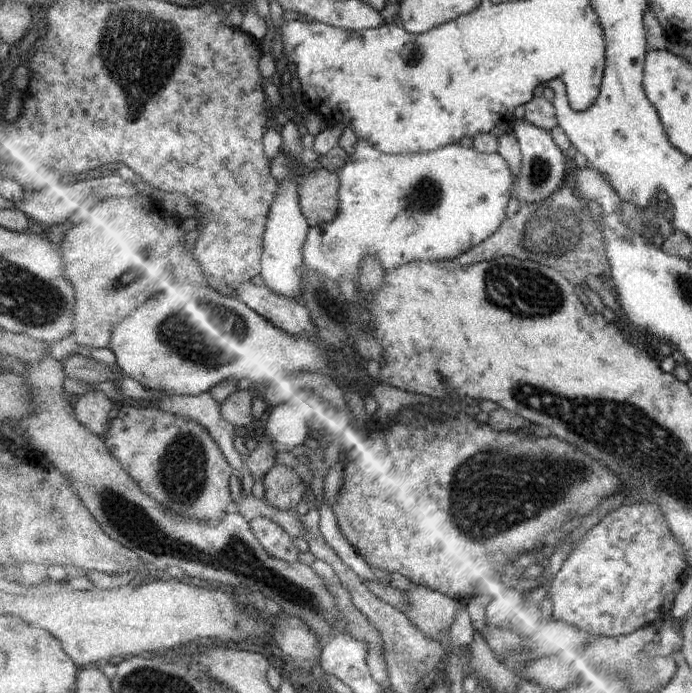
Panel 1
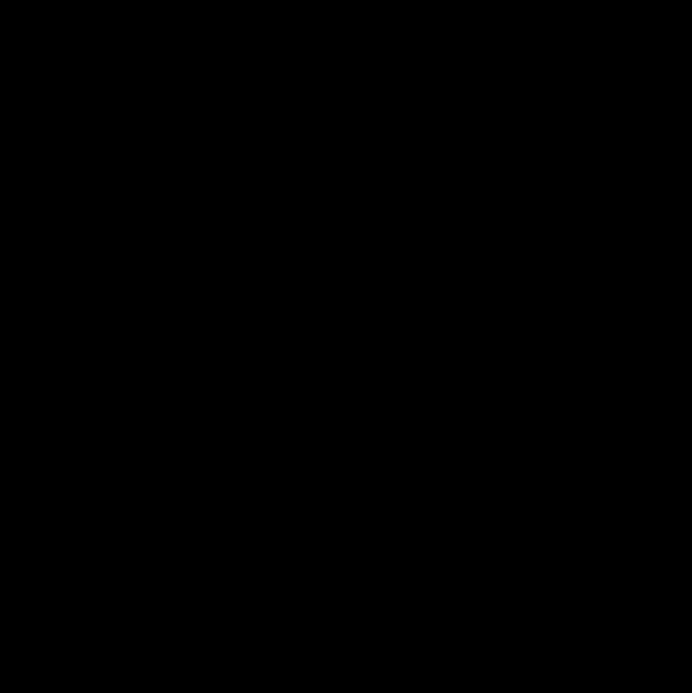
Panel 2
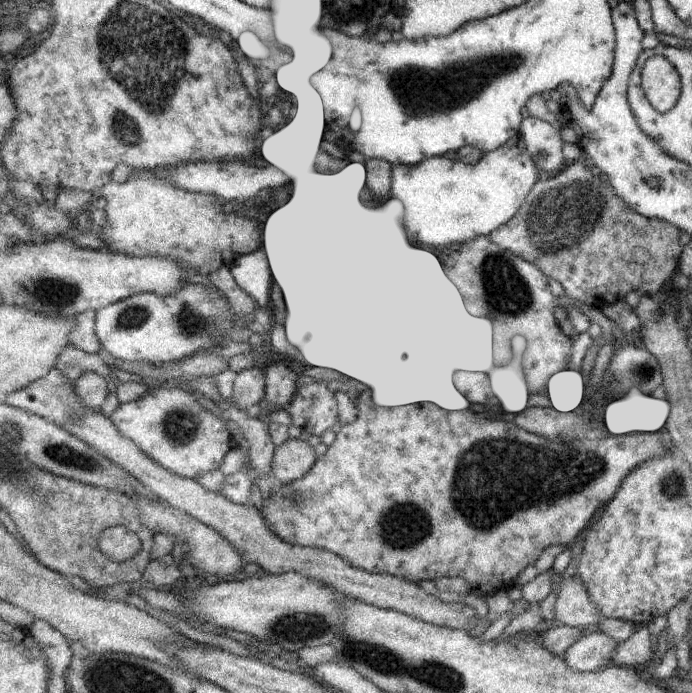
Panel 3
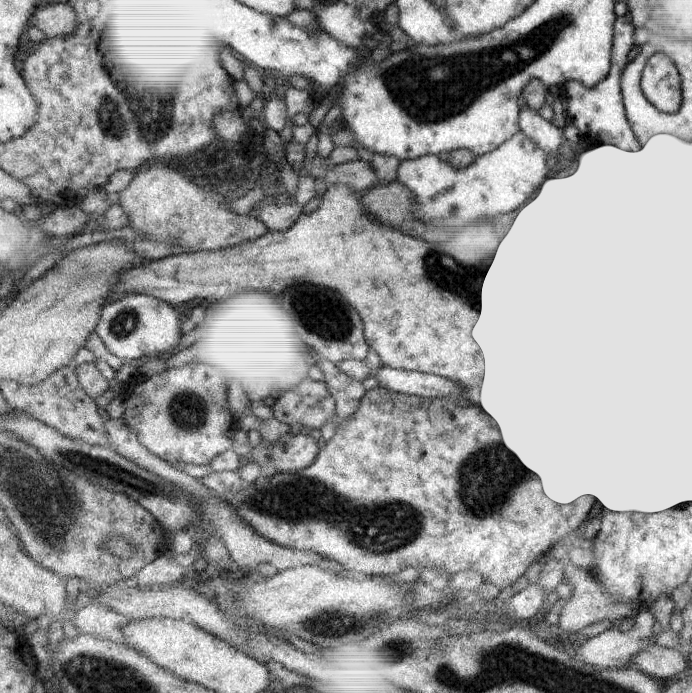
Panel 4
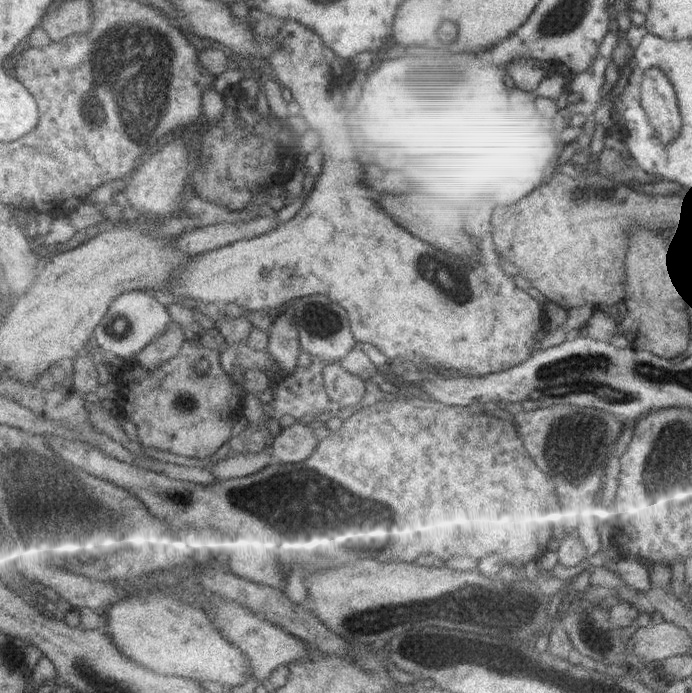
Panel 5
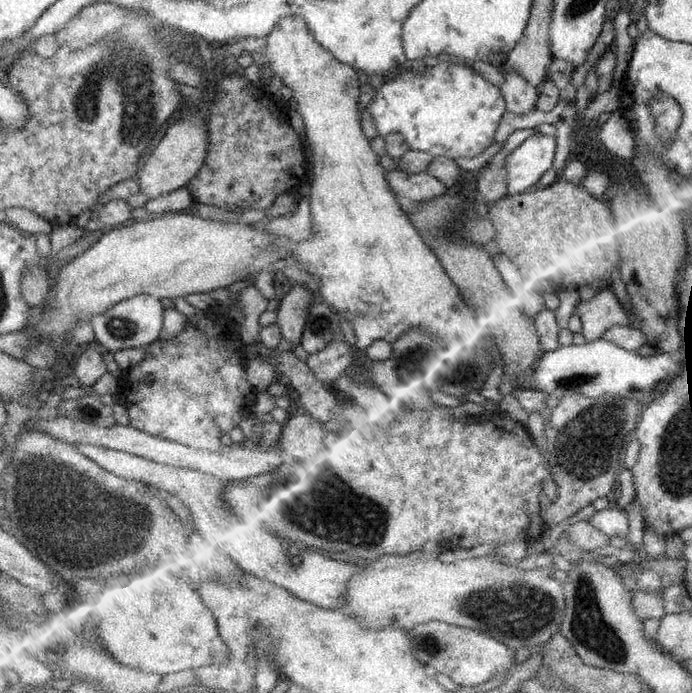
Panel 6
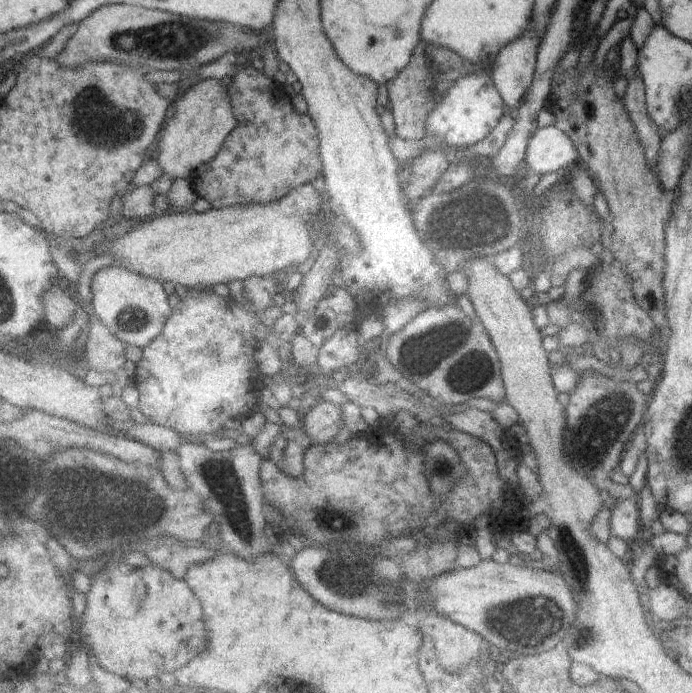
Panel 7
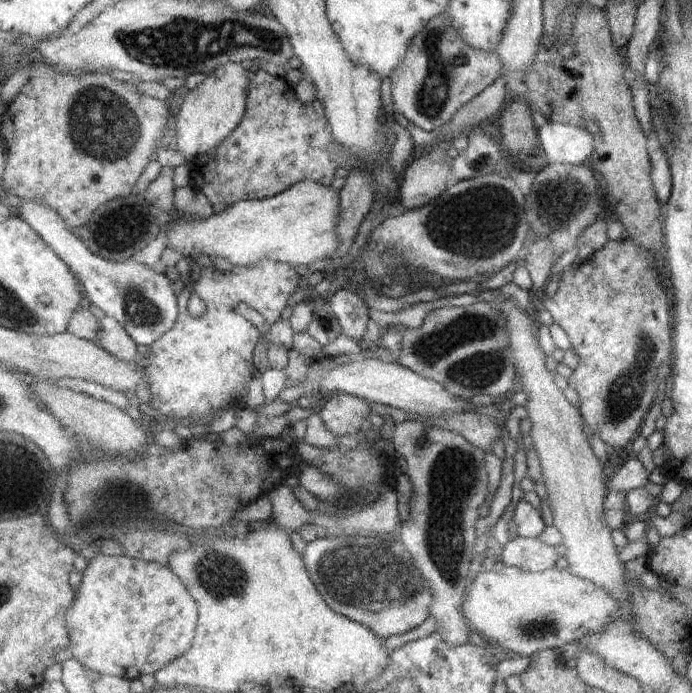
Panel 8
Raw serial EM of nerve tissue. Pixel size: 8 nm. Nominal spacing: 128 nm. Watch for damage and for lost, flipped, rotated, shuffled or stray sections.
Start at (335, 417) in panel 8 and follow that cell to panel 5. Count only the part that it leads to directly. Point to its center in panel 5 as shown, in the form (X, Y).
(296, 444)

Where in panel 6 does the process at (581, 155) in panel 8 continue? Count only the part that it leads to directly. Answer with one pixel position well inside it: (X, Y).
(536, 157)

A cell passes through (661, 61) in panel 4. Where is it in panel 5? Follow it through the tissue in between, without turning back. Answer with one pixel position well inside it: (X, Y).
(658, 99)

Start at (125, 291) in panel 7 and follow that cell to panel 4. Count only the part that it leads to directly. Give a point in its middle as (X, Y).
(136, 328)

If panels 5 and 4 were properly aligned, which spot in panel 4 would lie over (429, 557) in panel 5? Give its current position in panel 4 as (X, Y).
(424, 558)

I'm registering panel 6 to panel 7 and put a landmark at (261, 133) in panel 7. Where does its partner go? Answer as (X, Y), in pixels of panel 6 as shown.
(256, 136)

